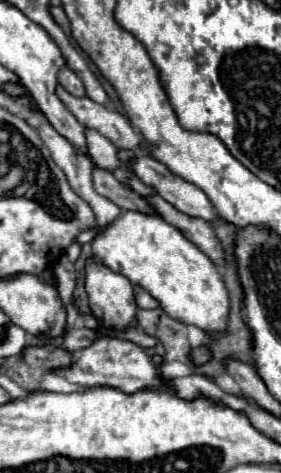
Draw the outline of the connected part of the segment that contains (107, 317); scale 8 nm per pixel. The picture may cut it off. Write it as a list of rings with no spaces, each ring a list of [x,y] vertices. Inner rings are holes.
[[[95,257],[85,261],[85,291],[89,307],[105,327],[127,329],[137,313],[133,285]]]

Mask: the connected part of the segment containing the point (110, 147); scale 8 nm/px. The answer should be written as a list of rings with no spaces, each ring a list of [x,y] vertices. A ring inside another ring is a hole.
[[[85,127],[85,139],[87,139],[87,153],[95,167],[109,169],[109,171],[121,167],[121,161],[117,157],[117,147],[111,141],[107,141],[107,137],[103,137],[95,129]]]

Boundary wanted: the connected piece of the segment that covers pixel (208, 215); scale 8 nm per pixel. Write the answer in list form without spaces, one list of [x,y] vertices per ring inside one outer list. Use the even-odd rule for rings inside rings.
[[[151,155],[137,157],[133,161],[131,169],[145,185],[151,185],[153,189],[157,189],[157,193],[165,201],[175,205],[179,211],[183,211],[191,217],[201,217],[205,221],[215,219],[217,213],[213,211],[213,205],[207,199],[207,195],[201,189],[197,189],[195,185],[173,175],[163,163],[155,161]]]

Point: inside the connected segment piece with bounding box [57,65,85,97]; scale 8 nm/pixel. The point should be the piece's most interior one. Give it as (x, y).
(67, 79)

